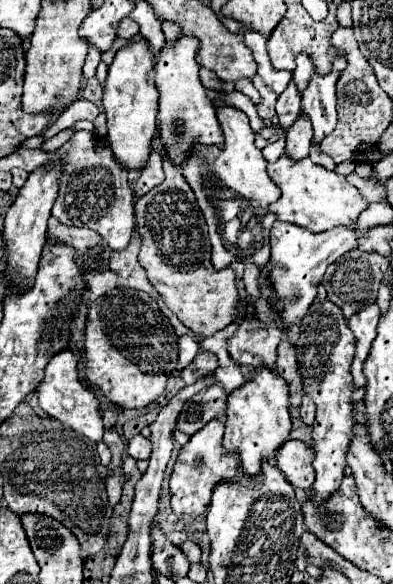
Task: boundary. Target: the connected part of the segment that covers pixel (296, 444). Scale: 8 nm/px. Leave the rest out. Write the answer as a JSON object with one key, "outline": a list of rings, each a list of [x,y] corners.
{"outline":[[[290,439],[276,453],[276,465],[284,473],[284,477],[300,489],[312,489],[314,483],[314,467],[312,467],[312,447],[304,441]]]}

